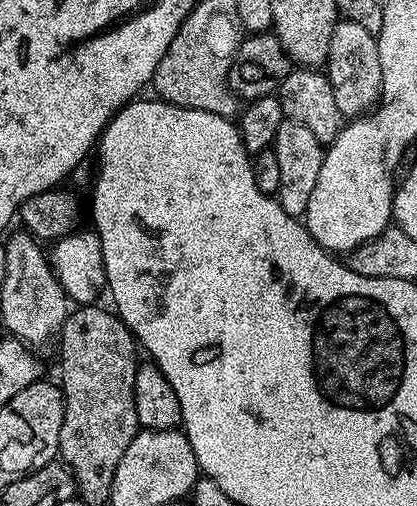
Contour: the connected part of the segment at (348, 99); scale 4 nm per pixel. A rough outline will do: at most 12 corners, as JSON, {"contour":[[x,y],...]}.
{"contour":[[341,19],[326,65],[341,117],[377,107],[376,36]]}

